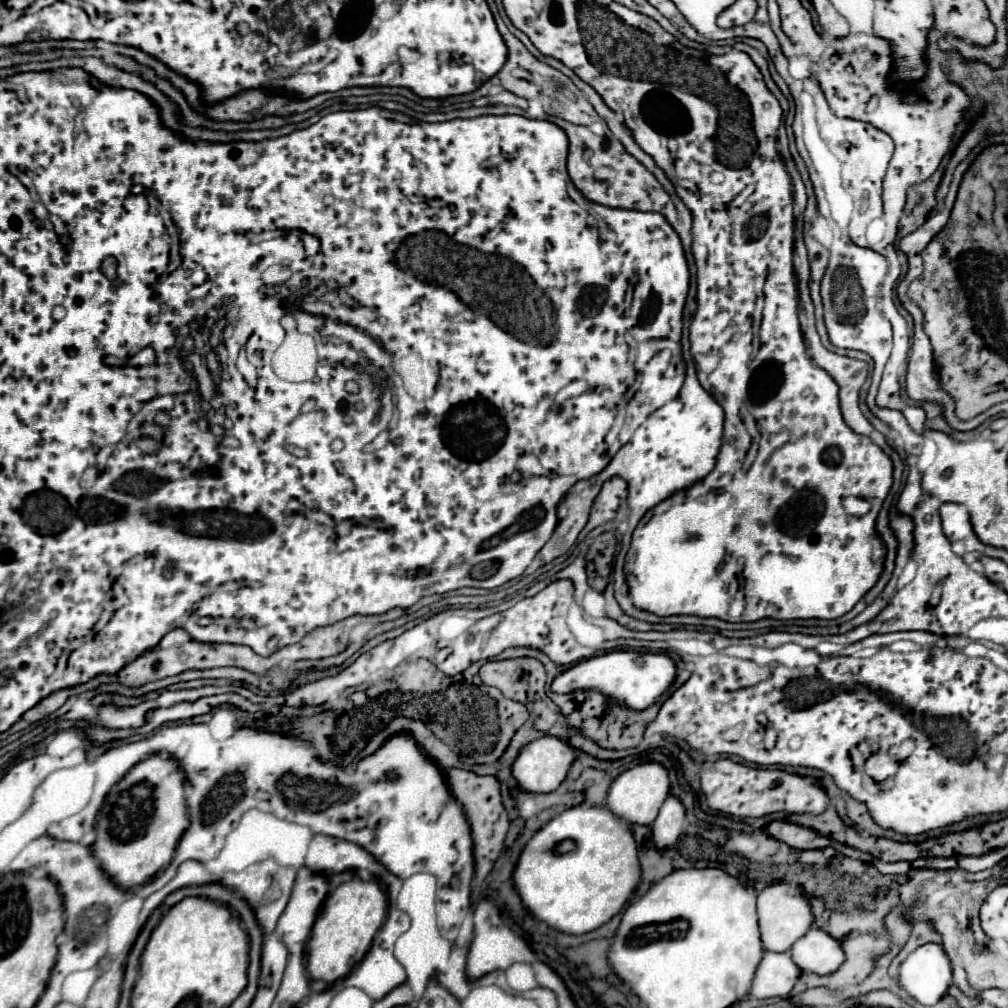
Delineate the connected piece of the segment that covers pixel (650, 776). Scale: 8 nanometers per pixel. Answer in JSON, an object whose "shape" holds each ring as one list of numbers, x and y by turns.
{"shape":[[648,762,648,764,640,764,632,770,622,772,610,786,608,792,608,800,606,806,612,814,616,814,618,818,626,820,628,824,642,824,642,826,650,826,660,810,660,804,668,798,670,794,670,782,668,782,668,772,664,770,664,766,656,764,656,762]]}

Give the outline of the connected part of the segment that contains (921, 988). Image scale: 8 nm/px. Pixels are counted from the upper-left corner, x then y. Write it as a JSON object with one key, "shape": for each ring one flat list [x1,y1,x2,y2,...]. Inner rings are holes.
{"shape":[[938,944,916,948,900,966,898,984,914,996,944,996,952,984,952,968]]}

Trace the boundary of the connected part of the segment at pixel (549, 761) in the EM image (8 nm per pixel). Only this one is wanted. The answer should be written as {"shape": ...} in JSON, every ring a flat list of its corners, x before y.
{"shape":[[542,736,538,740,526,744,520,750,516,762,512,764,512,776,516,778,518,786,526,792,554,792,566,778,574,758,576,758,576,752,568,742,564,742,556,736]]}

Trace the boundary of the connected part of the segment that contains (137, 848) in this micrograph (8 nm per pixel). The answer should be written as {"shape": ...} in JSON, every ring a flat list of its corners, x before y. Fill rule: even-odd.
{"shape":[[154,754,136,764,108,792,104,808,98,812,96,840,92,850,110,880,124,890,132,890,168,868,176,844,188,824,184,772,176,760]]}

